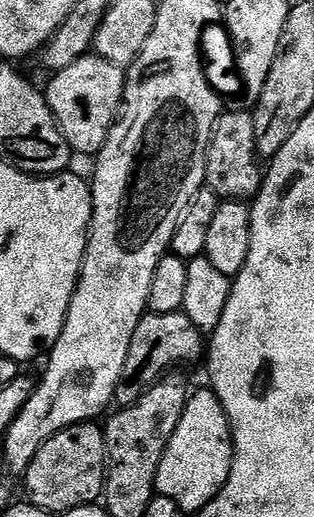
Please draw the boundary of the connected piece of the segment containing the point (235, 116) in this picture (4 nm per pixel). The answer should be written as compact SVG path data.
M248 109L222 113L213 129L213 139L209 142L205 186L214 190L218 199L248 203L260 192L262 181L263 162L257 157L252 113Z

